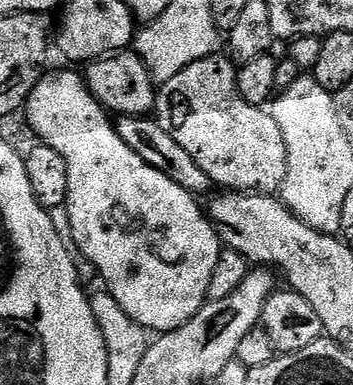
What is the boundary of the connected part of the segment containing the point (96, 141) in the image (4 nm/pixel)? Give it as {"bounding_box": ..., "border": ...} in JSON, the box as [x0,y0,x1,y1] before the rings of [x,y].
{"bounding_box":[24,69,224,332],"border":[[[66,69],[70,70],[54,70],[51,74],[50,71],[43,73],[26,100],[24,113],[30,122],[30,127],[36,132],[38,141],[48,144],[48,148],[56,148],[56,152],[60,152],[66,165],[68,196],[65,208],[68,212],[68,220],[72,220],[72,236],[76,236],[76,244],[80,244],[80,252],[84,252],[84,256],[88,256],[88,260],[94,265],[100,282],[102,278],[103,284],[101,285],[110,292],[116,303],[120,304],[120,308],[136,324],[142,326],[147,332],[165,332],[178,329],[192,316],[196,316],[196,312],[200,312],[200,308],[208,300],[206,296],[208,280],[212,280],[212,268],[216,268],[216,260],[224,249],[223,243],[218,237],[218,231],[214,229],[214,224],[204,213],[203,207],[202,210],[198,207],[199,199],[195,195],[184,192],[184,188],[180,188],[180,184],[176,184],[176,180],[168,180],[168,176],[164,176],[164,172],[156,172],[156,168],[152,168],[152,164],[144,164],[144,160],[140,160],[140,156],[136,156],[136,152],[132,152],[132,148],[128,148],[128,144],[124,144],[124,140],[120,140],[111,115],[106,107],[101,106],[94,99],[90,89],[86,87],[85,77],[79,71],[78,74],[74,71],[77,69]]]}

